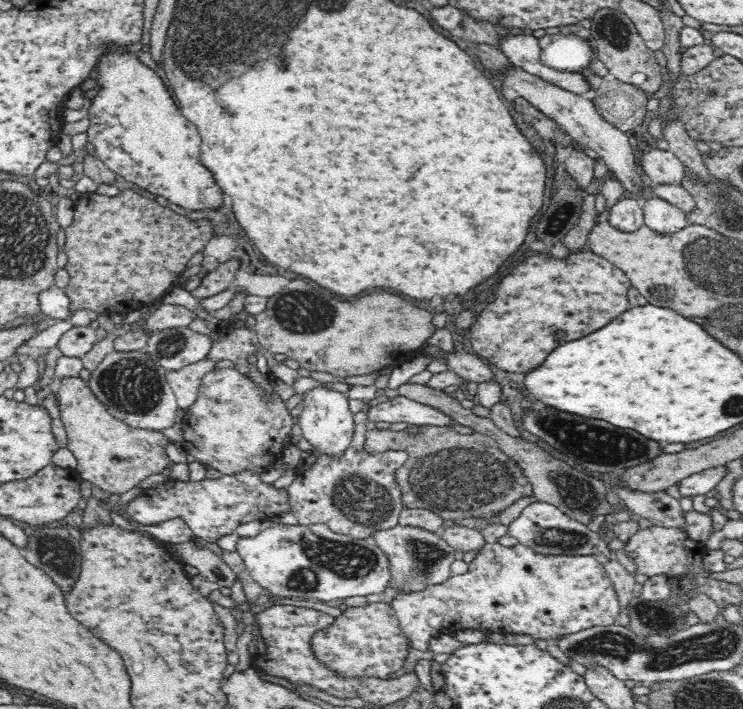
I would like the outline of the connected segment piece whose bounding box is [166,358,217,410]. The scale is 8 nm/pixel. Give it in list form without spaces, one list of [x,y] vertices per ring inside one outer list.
[[[206,358],[180,370],[167,371],[167,381],[174,391],[179,408],[185,410],[196,400],[202,376],[216,368],[216,361]]]

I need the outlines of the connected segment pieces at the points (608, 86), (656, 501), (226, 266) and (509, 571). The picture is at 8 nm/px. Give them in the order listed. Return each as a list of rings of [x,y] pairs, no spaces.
[[[606,77],[596,89],[593,103],[604,120],[624,133],[642,124],[647,100],[646,92],[637,86]]]
[[[617,485],[610,486],[610,489],[621,498],[622,505],[627,506],[633,514],[650,520],[653,525],[685,530],[685,512],[680,507],[680,501],[668,495],[665,490],[644,493]]]
[[[230,256],[226,261],[218,262],[217,267],[212,271],[208,271],[202,278],[200,285],[192,290],[191,293],[196,298],[205,299],[231,288],[237,272],[244,268],[245,263],[245,261],[235,258],[235,256]]]
[[[497,542],[485,543],[469,562],[466,573],[453,575],[440,584],[430,584],[418,592],[398,592],[390,604],[394,607],[401,629],[409,638],[410,646],[422,652],[428,651],[429,642],[444,630],[475,628],[500,634],[529,634],[548,641],[587,628],[614,624],[621,609],[613,582],[597,556],[540,554],[520,543],[506,547]]]

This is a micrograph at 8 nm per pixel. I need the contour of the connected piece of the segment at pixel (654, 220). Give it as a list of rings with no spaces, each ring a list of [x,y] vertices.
[[[658,197],[649,198],[641,204],[645,226],[653,232],[674,235],[690,224],[684,211]]]

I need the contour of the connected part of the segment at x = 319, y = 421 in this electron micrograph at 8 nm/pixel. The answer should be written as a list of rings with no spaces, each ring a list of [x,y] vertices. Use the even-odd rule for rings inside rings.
[[[327,385],[314,387],[303,394],[297,423],[315,451],[336,456],[348,448],[355,432],[354,414],[348,407],[348,400],[346,394]]]

